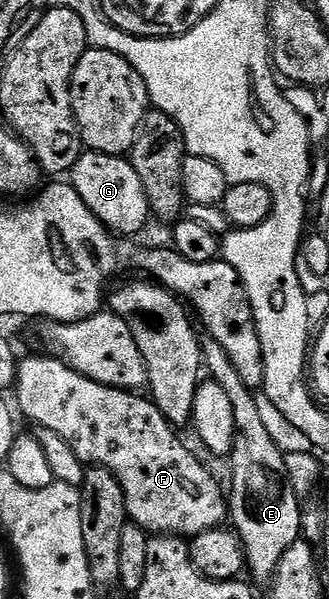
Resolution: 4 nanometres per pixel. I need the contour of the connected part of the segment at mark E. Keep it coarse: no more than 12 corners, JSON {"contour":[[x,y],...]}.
{"contour":[[212,338],[203,366],[232,404],[228,517],[247,570],[273,580],[301,498],[255,392]]}

